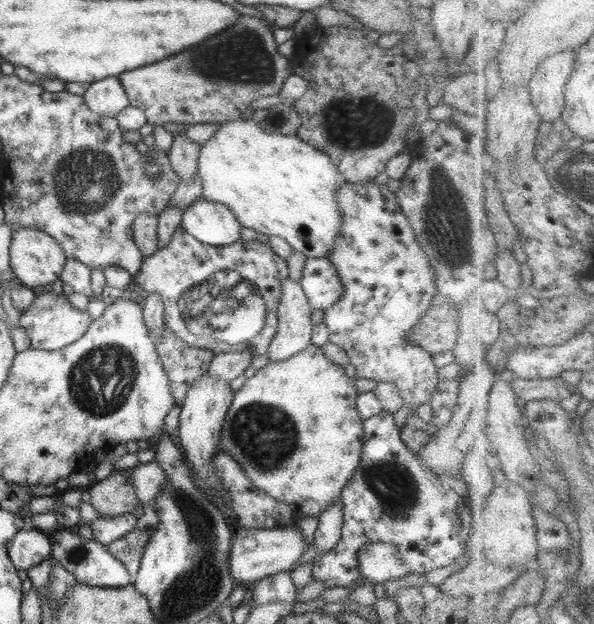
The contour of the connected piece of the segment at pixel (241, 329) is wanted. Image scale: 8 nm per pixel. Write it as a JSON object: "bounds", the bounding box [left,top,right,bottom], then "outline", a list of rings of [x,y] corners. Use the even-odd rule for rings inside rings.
{"bounds":[133,226,288,356],"outline":[[[179,226],[178,230],[172,235],[170,244],[167,244],[167,247],[163,249],[160,248],[160,250],[157,250],[152,256],[145,257],[141,269],[133,278],[143,289],[143,294],[147,294],[148,296],[150,296],[150,294],[160,294],[164,305],[164,325],[167,325],[167,328],[171,329],[171,332],[175,333],[177,337],[183,339],[189,347],[211,350],[215,355],[217,353],[241,352],[245,349],[249,349],[251,355],[255,356],[267,353],[270,342],[273,341],[273,337],[275,333],[277,333],[278,315],[276,314],[276,309],[280,302],[281,284],[283,280],[288,278],[288,265],[286,264],[286,260],[275,254],[267,244],[262,244],[261,242],[253,240],[240,239],[230,246],[210,246],[196,240],[194,236],[191,236],[191,234],[188,234],[183,229],[183,226]]]}

